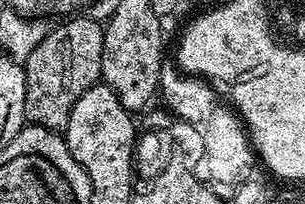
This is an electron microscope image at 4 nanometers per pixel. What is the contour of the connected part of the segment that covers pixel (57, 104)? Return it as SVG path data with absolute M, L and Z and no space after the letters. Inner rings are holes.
M81 17L58 22L23 62L27 77L25 118L34 127L60 132L71 117L75 101L79 101L87 89L98 86L101 79L104 26L90 17L77 18Z

